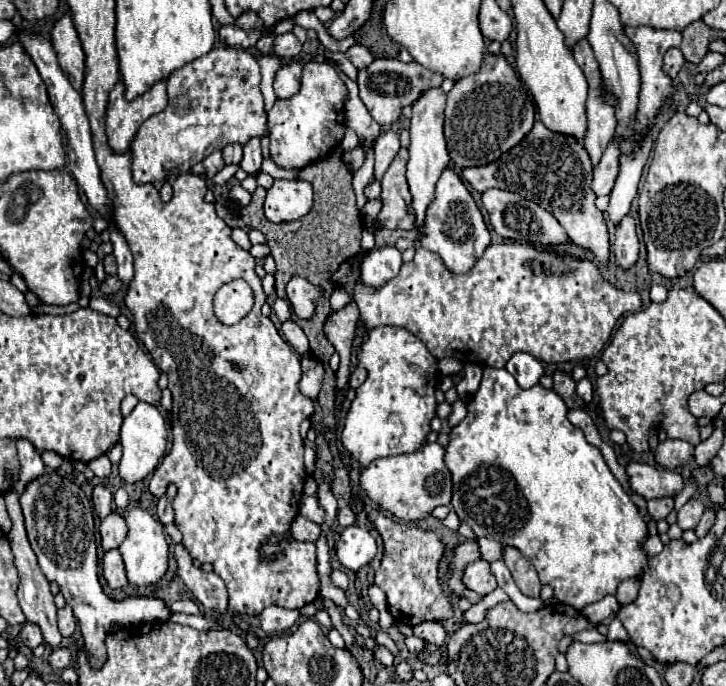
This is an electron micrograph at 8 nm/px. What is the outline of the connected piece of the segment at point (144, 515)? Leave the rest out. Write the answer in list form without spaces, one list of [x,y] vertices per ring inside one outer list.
[[[129,507],[123,513],[123,519],[127,523],[127,537],[119,545],[119,553],[125,561],[127,579],[133,585],[153,585],[157,583],[165,571],[167,571],[167,559],[169,559],[169,545],[165,539],[165,527],[161,521],[153,519],[145,509],[141,507]]]

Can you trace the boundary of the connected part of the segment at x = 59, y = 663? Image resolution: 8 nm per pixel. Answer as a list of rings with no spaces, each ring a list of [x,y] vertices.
[[[63,647],[63,649],[55,649],[55,651],[51,653],[51,657],[49,657],[49,663],[51,663],[55,669],[65,669],[65,667],[71,665],[73,655],[75,655],[73,649],[67,649],[67,647]]]

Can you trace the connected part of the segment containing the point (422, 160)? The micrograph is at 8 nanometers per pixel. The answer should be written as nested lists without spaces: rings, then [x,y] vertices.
[[[429,89],[421,95],[417,103],[413,103],[411,117],[411,145],[409,145],[409,163],[407,163],[407,183],[411,191],[411,207],[415,215],[415,229],[423,233],[423,223],[427,219],[427,207],[431,199],[435,199],[435,183],[439,175],[443,175],[443,167],[449,167],[449,153],[443,137],[443,109],[445,109],[445,93],[441,89]]]

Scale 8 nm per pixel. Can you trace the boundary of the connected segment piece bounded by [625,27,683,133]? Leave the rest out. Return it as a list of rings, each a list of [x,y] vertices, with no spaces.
[[[625,27],[627,37],[633,41],[637,55],[639,55],[639,71],[641,71],[641,93],[639,93],[639,111],[637,111],[637,123],[633,125],[633,129],[637,133],[643,133],[647,127],[653,125],[655,115],[663,103],[663,99],[667,95],[671,95],[671,79],[663,73],[661,69],[661,61],[663,55],[669,47],[679,47],[681,43],[681,31],[673,31],[673,29],[651,29],[651,27]]]

